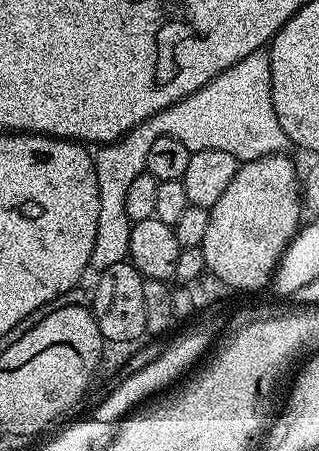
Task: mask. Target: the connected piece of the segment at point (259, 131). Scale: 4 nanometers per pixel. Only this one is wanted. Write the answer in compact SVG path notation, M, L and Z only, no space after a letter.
M257 52L238 60L238 64L226 68L218 76L214 76L214 80L210 80L181 102L168 106L146 122L139 122L120 141L101 145L97 149L100 151L95 151L100 211L90 263L93 271L105 270L110 268L110 264L118 264L128 258L133 223L124 211L126 191L134 181L134 176L145 173L146 152L150 152L150 144L154 144L154 140L159 138L178 140L193 152L230 152L230 156L234 156L240 164L264 158L267 154L284 154L290 143L274 112L271 57L267 53Z

